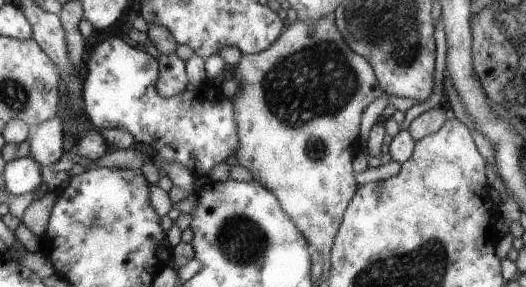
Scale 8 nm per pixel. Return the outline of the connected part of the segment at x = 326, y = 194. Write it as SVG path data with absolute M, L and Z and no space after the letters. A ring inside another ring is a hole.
M325 16L311 25L296 20L265 51L243 53L235 67L234 78L241 85L237 95L231 97L238 123L239 149L234 154L238 165L251 171L257 183L278 197L283 211L306 237L307 244L328 264L346 208L358 192L351 163L355 157L361 115L371 101L386 95L379 87L374 68L368 59L350 48L332 17Z

